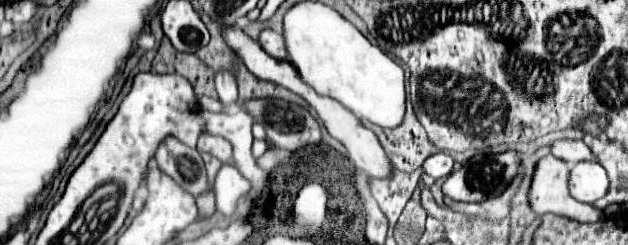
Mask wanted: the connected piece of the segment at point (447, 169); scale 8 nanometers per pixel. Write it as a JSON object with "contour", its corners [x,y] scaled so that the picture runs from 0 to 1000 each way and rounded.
{"contour":[[[694,620],[691,637],[685,637],[678,661],[675,661],[675,702],[682,718],[688,718],[691,735],[697,727],[710,727],[717,702],[720,702],[720,678],[723,678],[723,645],[710,620]]]}

